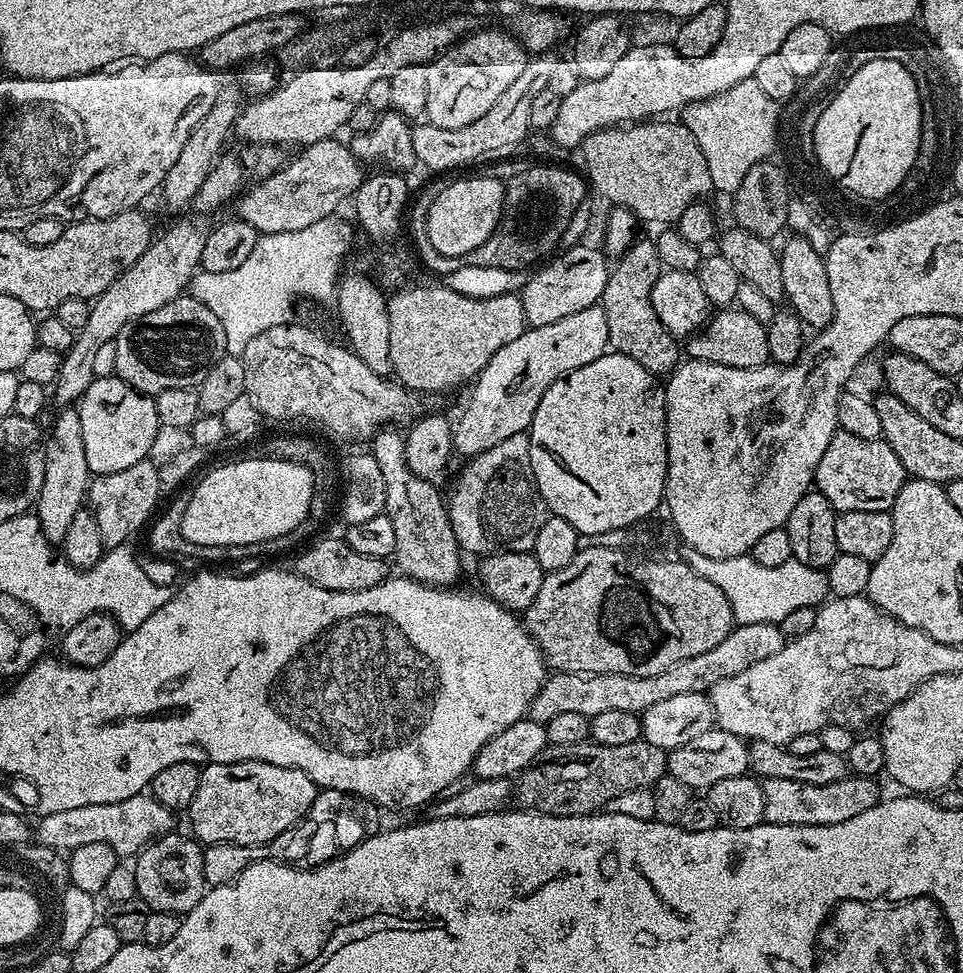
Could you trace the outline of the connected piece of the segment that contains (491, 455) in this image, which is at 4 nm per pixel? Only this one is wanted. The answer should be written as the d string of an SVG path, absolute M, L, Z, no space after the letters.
M523 432L471 457L456 476L452 493L447 493L450 526L465 553L531 552L538 526L549 510L540 496L530 466L530 442Z

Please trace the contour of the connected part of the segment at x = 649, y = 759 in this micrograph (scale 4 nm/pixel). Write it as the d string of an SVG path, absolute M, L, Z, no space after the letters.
M643 738L623 746L585 742L574 746L549 746L514 780L514 800L521 809L547 816L590 816L607 809L618 794L651 788L668 770L665 749Z

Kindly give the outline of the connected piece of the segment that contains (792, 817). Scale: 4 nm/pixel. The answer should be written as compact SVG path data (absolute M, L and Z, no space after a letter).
M850 774L824 786L810 782L790 782L790 778L770 778L763 781L764 819L769 824L797 824L798 826L826 826L847 822L857 814L870 810L882 799L877 781L871 776Z

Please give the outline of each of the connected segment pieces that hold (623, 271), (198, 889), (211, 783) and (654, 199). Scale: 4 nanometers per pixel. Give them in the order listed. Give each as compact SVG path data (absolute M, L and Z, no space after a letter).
M637 239L611 265L602 301L611 351L634 358L634 362L653 374L671 373L682 356L681 345L680 348L676 345L679 344L677 337L671 336L666 326L658 322L658 314L654 314L652 291L661 271L662 265L655 243L651 239Z
M173 830L145 846L135 857L136 895L154 912L186 914L198 906L206 885L202 874L204 848L191 835L179 836Z
M257 760L206 764L200 769L198 790L194 793L194 802L186 809L186 817L192 823L191 835L204 846L268 844L305 819L317 800L318 785L302 774L302 770Z
M656 118L651 122L632 122L624 127L599 128L586 137L578 149L578 155L584 159L582 172L591 191L593 188L602 199L609 200L609 205L630 209L641 221L653 220L660 224L656 226L675 225L676 220L682 218L682 210L687 204L697 203L707 192L713 191L706 157L697 139L683 123L671 124L668 120L671 119Z

